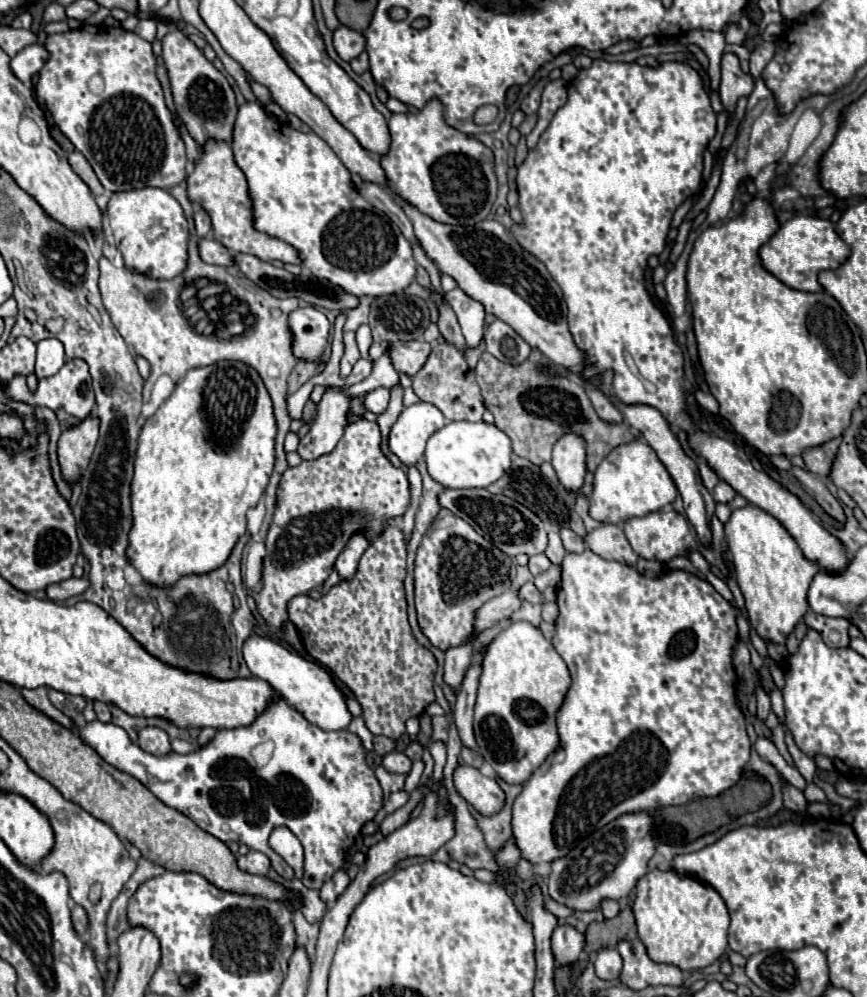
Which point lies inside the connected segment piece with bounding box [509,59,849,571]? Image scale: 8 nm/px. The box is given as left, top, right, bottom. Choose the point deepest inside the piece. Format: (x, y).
(598, 192)

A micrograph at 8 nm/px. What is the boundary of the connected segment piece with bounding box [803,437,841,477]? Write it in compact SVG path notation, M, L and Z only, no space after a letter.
M841 437L821 445L821 447L813 447L813 449L807 449L803 453L803 461L807 465L807 469L815 475L821 475L821 477L827 477L831 473L831 465L835 461L835 455L837 455L837 449L841 445Z

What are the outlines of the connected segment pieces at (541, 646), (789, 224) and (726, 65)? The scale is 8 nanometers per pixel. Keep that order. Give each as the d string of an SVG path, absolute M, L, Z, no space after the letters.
M515 621L507 629L499 631L493 641L487 645L483 663L481 663L481 677L479 677L479 691L475 703L475 739L479 753L495 773L505 783L525 783L529 775L545 761L545 757L557 747L557 727L555 727L555 713L559 711L567 687L571 685L569 669L559 653L553 649L551 641L547 641L539 627L527 621Z
M795 215L785 221L765 245L761 245L759 257L763 267L787 287L797 291L821 291L821 285L817 283L817 273L825 269L837 269L849 257L849 247L835 233L831 221Z
M723 53L721 57L721 101L729 113L733 113L735 103L741 95L749 95L753 91L753 77L741 71L739 57L735 53Z

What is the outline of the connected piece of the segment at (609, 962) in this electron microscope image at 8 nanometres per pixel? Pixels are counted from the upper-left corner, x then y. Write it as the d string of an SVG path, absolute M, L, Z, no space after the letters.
M601 949L595 955L595 973L599 979L615 981L621 973L621 955L617 949Z

